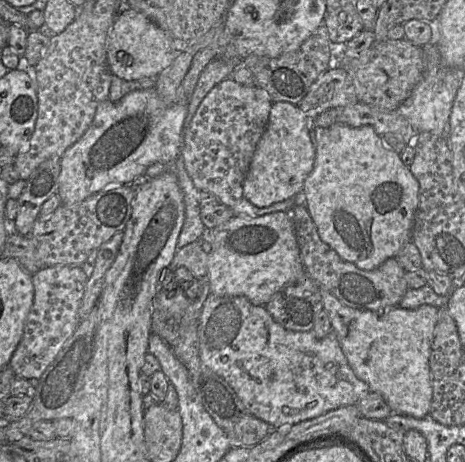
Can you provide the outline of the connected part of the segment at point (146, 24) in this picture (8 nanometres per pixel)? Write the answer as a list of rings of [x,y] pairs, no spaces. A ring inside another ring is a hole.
[[[127,8],[120,12],[108,36],[108,63],[113,75],[132,81],[157,77],[180,54],[172,48],[172,39],[156,23],[142,13]]]

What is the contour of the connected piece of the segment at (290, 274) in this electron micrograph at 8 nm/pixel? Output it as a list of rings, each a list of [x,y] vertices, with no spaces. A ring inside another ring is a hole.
[[[275,211],[258,217],[234,215],[215,228],[205,228],[200,239],[211,245],[207,260],[210,294],[243,296],[253,305],[265,306],[284,287],[308,276],[290,213]]]

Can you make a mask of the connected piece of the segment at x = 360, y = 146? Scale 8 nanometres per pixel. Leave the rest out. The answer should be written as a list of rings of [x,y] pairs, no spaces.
[[[335,123],[326,128],[316,128],[314,166],[304,181],[302,194],[304,197],[304,205],[310,213],[321,240],[335,250],[344,261],[353,263],[359,269],[376,269],[388,258],[396,258],[402,248],[408,242],[412,241],[412,228],[419,202],[419,182],[410,172],[409,167],[403,164],[400,155],[384,144],[382,136],[377,134],[372,126],[364,125],[355,128],[348,125]]]

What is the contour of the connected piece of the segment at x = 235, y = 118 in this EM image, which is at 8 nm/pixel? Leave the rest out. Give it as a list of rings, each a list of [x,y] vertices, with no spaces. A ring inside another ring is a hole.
[[[231,77],[210,90],[185,130],[181,150],[185,169],[199,191],[214,194],[228,207],[243,197],[243,181],[267,126],[272,104],[267,92],[259,86],[244,86]]]

